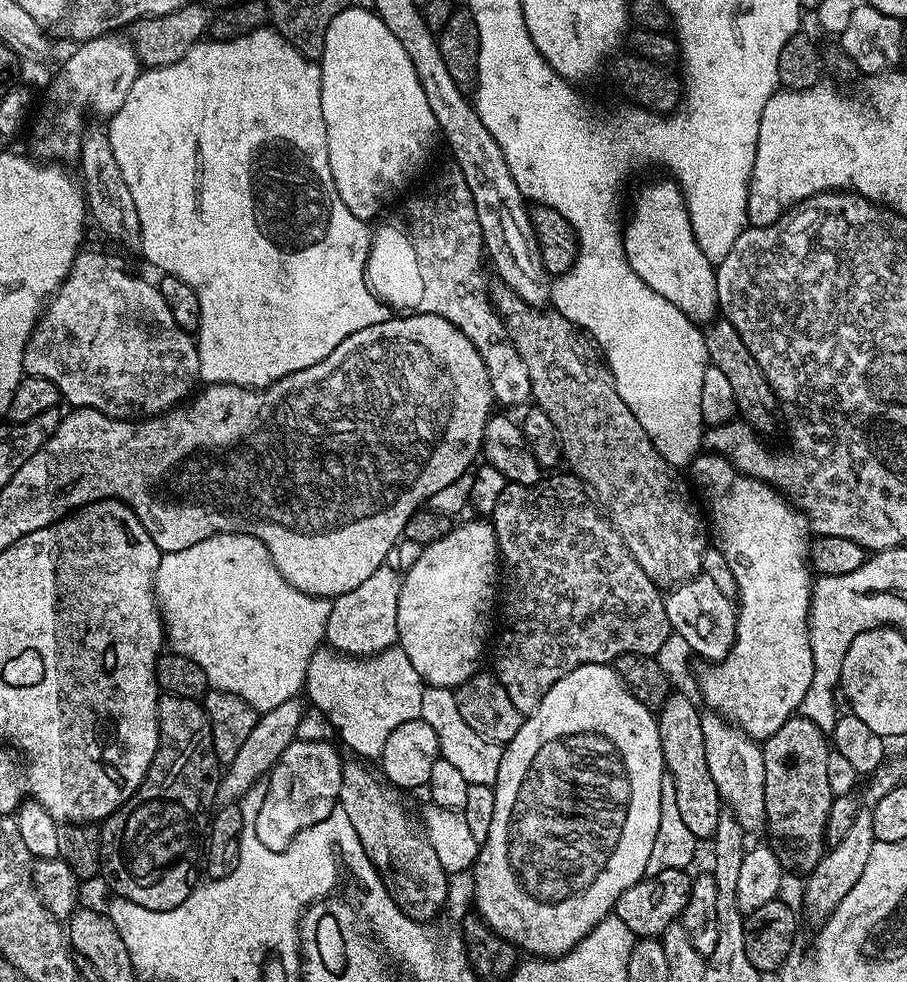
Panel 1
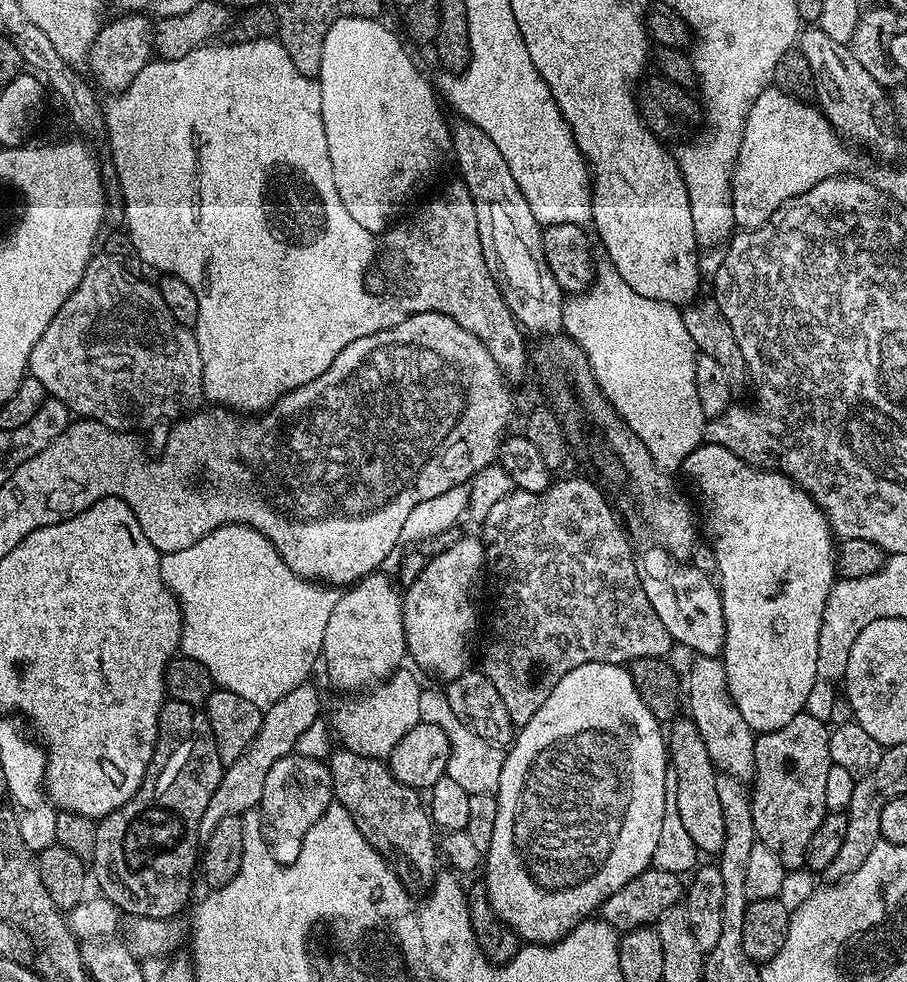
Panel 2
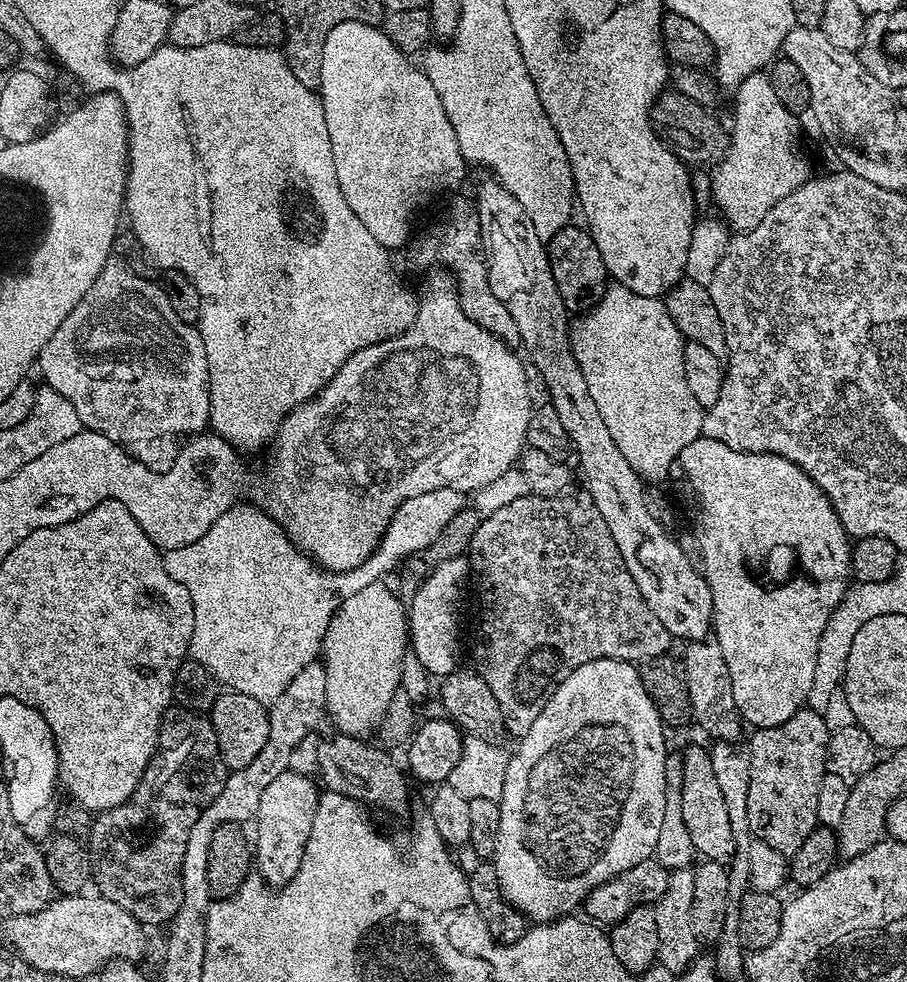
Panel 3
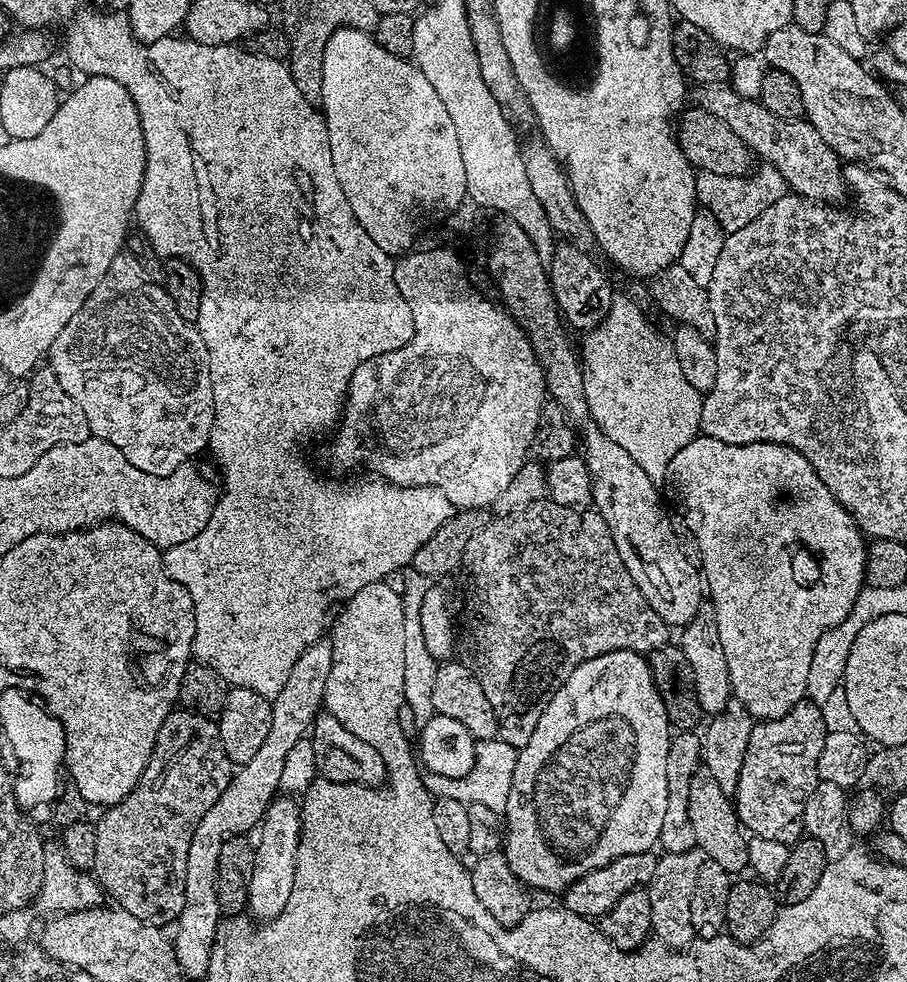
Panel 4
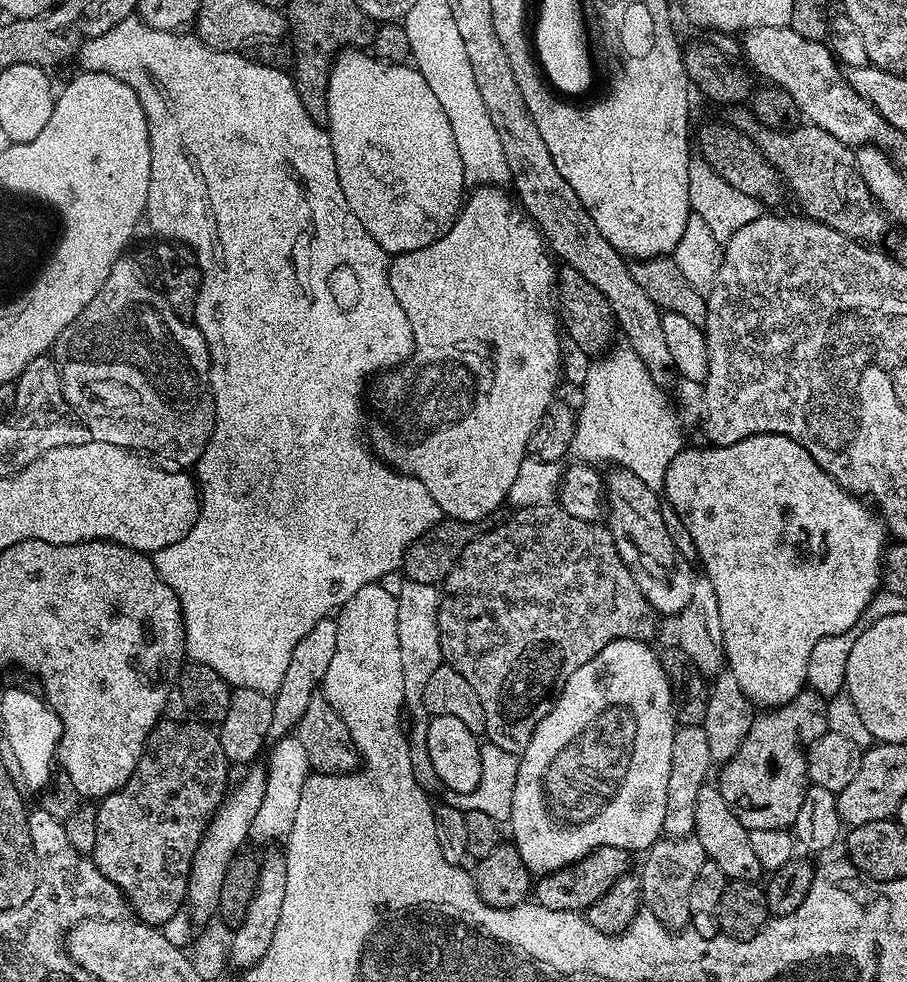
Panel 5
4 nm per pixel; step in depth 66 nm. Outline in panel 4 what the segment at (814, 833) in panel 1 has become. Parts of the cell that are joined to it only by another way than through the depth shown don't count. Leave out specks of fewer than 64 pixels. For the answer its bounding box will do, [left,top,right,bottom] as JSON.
[734,698,828,846]

